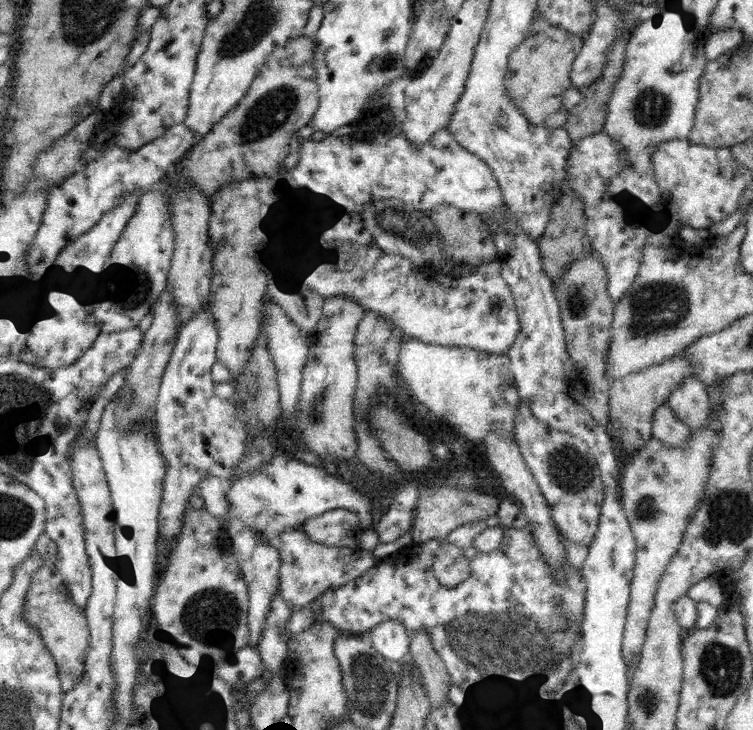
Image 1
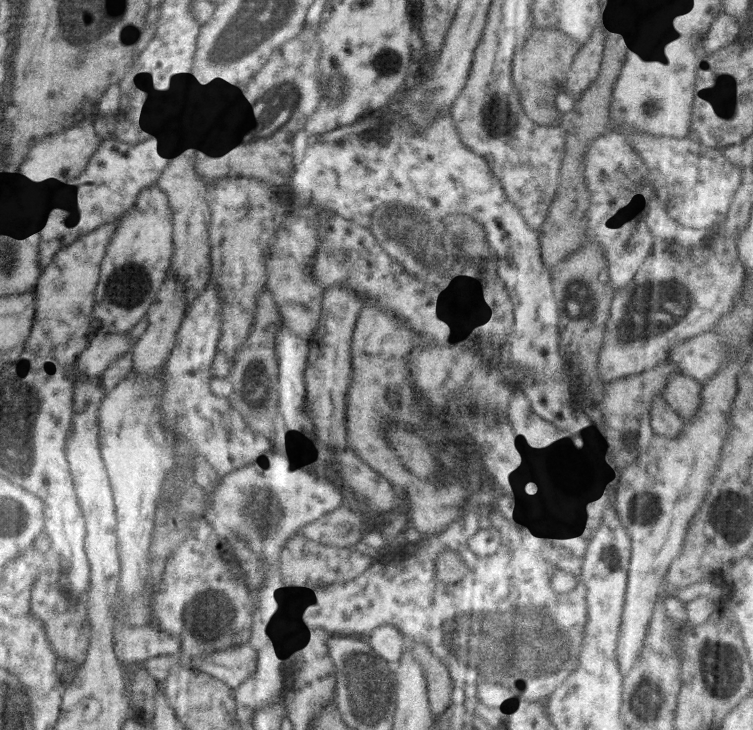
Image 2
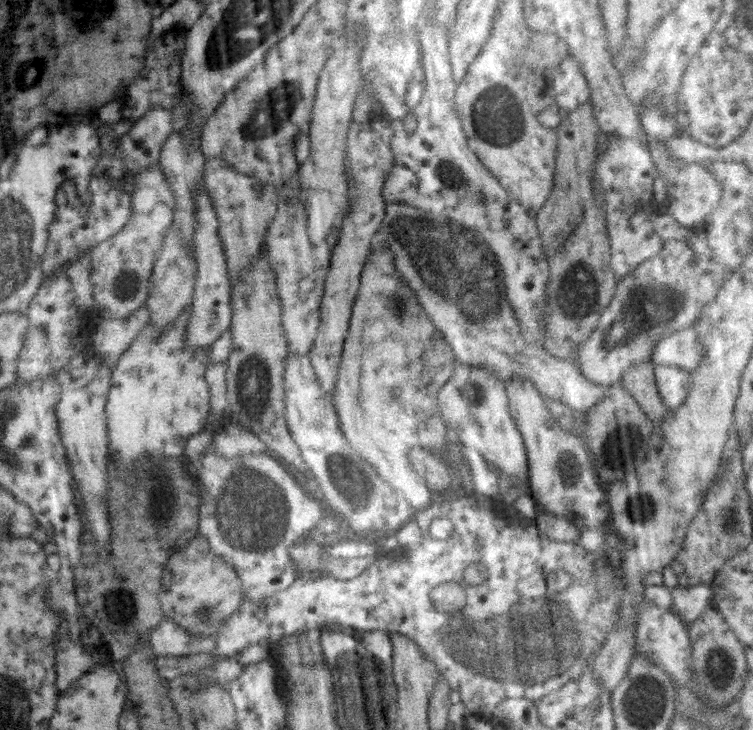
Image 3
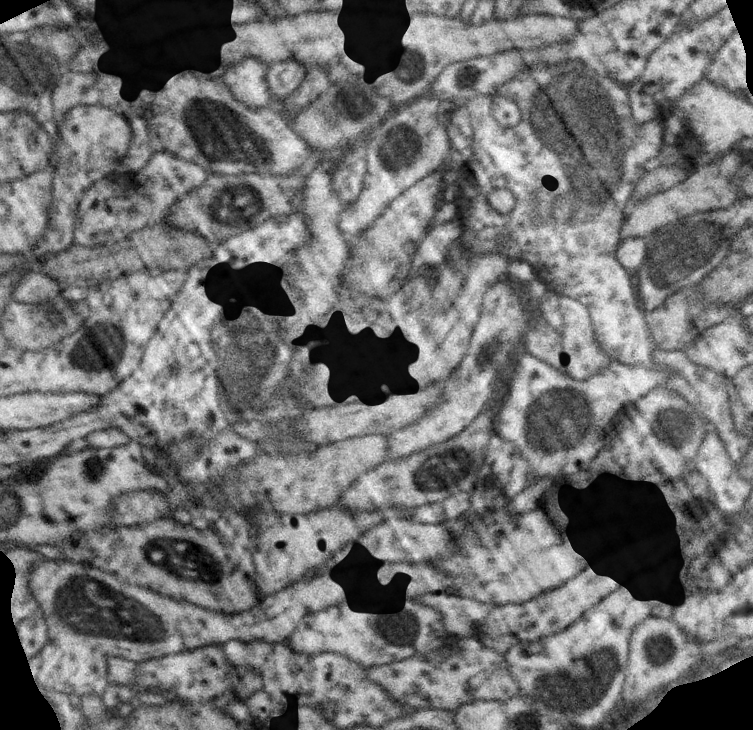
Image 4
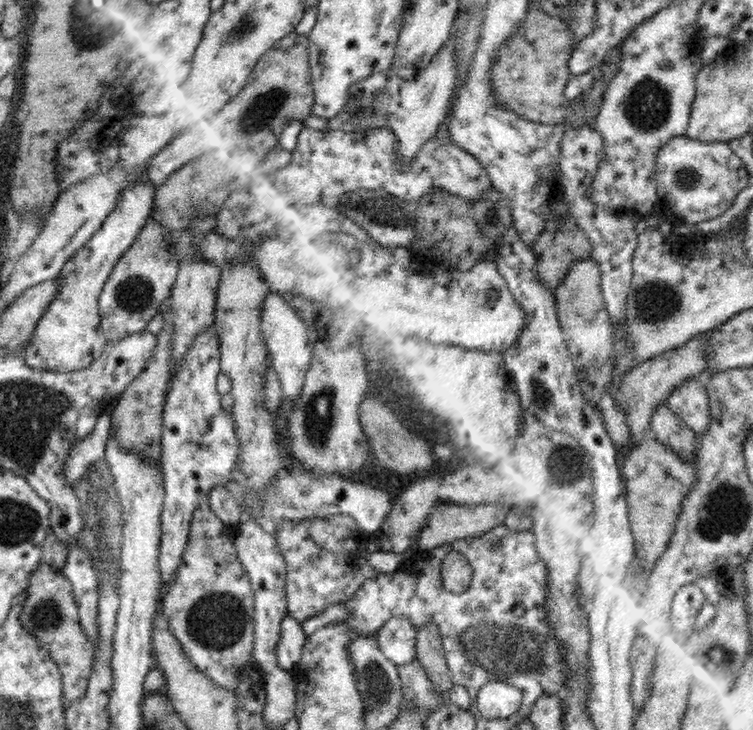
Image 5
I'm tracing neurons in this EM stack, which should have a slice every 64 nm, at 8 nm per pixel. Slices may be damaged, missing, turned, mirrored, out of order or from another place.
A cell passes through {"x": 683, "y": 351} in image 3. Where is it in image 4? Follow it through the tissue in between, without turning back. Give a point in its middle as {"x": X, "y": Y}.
{"x": 246, "y": 78}

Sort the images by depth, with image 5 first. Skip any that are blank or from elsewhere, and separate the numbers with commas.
5, 1, 2, 4, 3

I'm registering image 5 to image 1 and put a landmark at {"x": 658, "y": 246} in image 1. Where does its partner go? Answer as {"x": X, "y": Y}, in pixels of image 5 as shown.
{"x": 653, "y": 241}

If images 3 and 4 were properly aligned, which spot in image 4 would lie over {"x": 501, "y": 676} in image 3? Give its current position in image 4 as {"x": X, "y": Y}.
{"x": 617, "y": 131}

